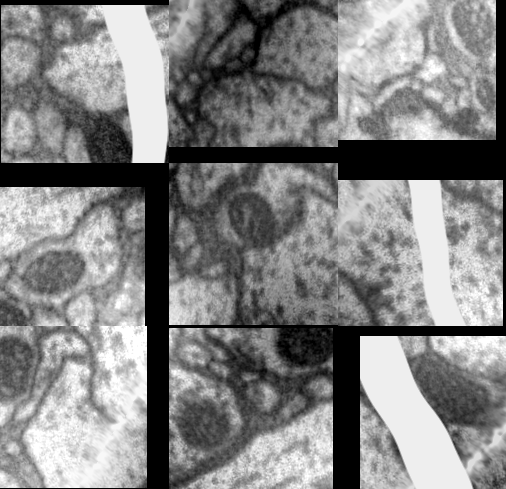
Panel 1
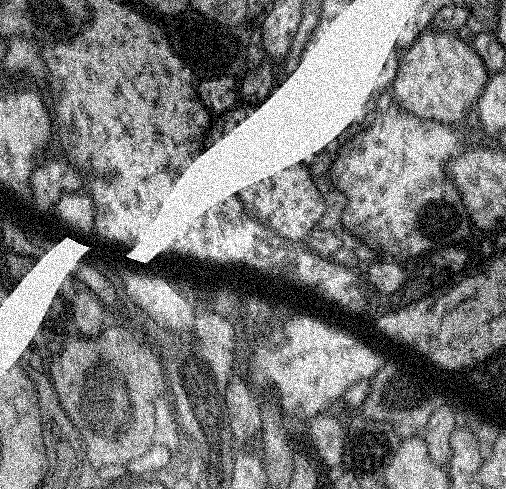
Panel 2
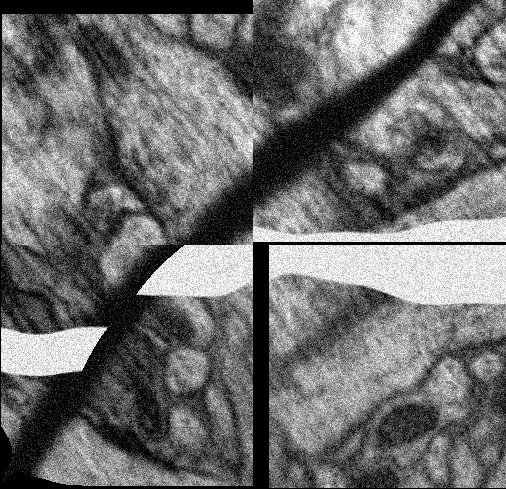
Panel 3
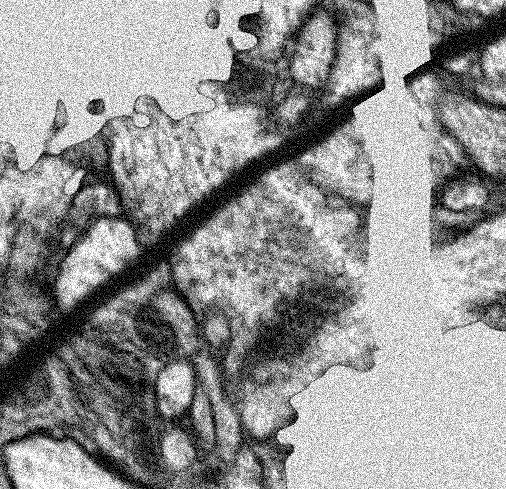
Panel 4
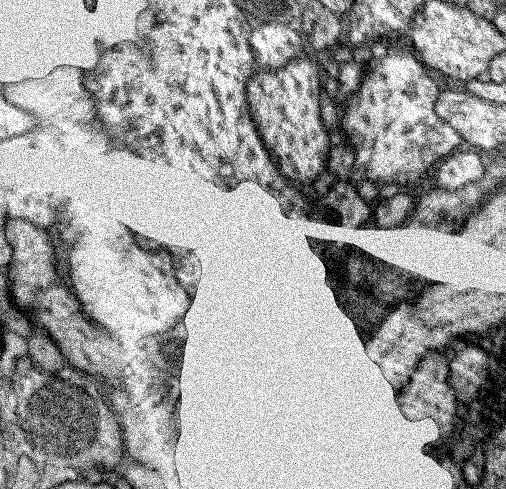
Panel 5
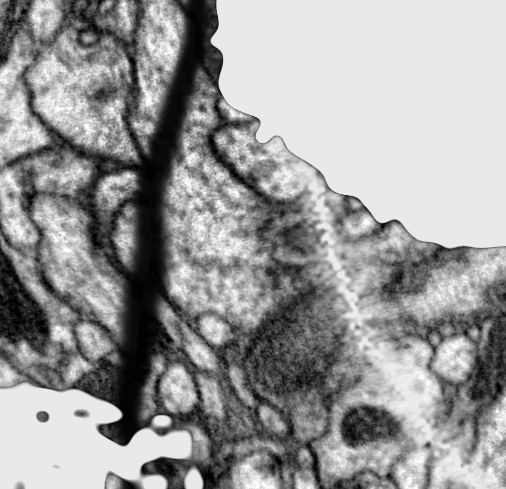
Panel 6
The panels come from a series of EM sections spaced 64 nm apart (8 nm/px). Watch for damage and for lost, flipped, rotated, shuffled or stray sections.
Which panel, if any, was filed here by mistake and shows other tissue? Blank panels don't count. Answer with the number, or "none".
none

